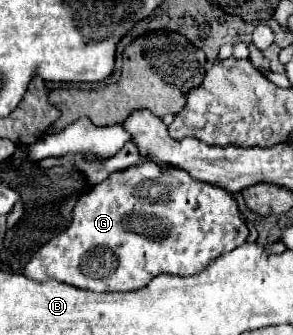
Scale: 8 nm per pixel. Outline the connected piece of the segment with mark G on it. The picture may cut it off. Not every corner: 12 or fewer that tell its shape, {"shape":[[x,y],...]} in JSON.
{"shape":[[141,160],[23,274],[127,292],[243,246],[231,192]]}

